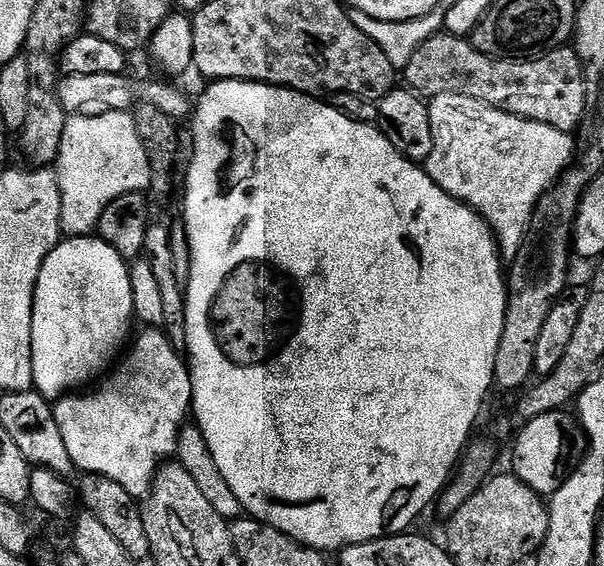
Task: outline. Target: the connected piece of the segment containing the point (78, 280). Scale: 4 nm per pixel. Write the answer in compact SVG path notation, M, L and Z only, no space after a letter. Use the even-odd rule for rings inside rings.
M97 235L59 240L48 259L44 259L34 292L34 389L54 403L97 382L123 352L131 336L130 321L134 320L132 279L127 261Z

